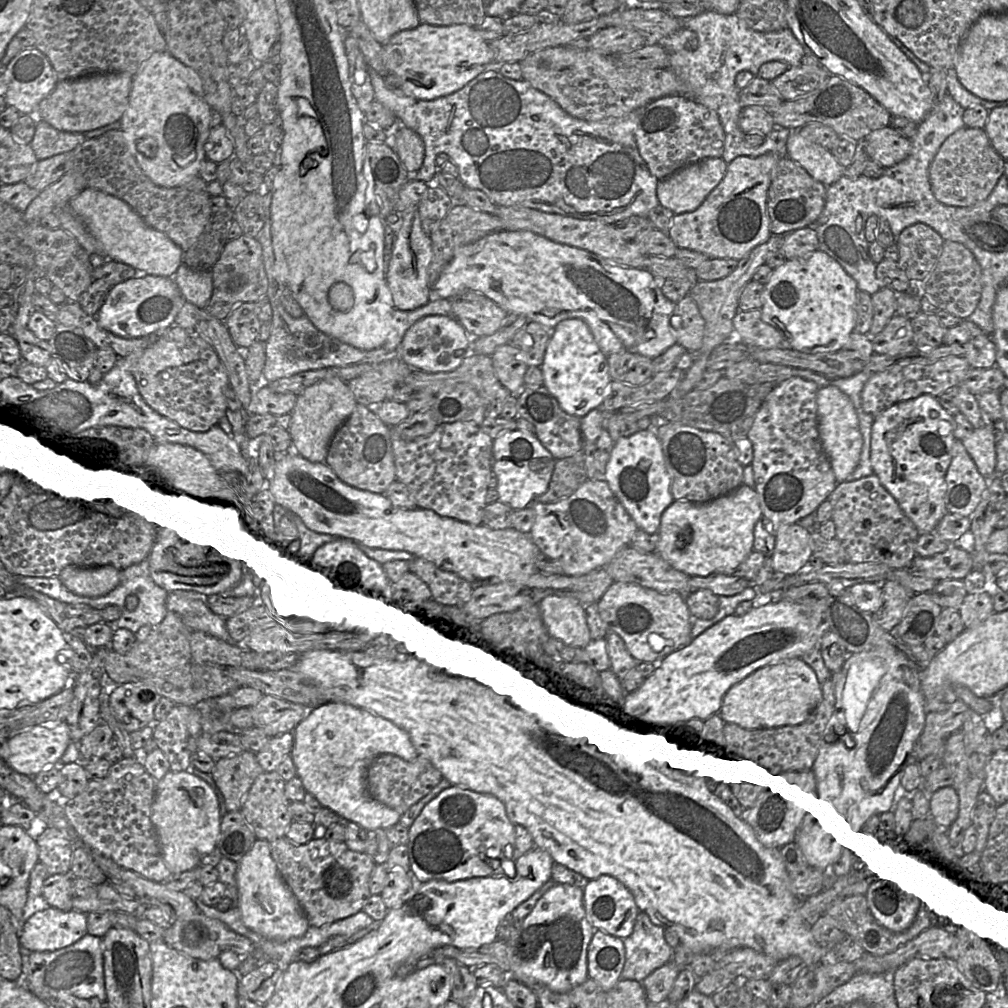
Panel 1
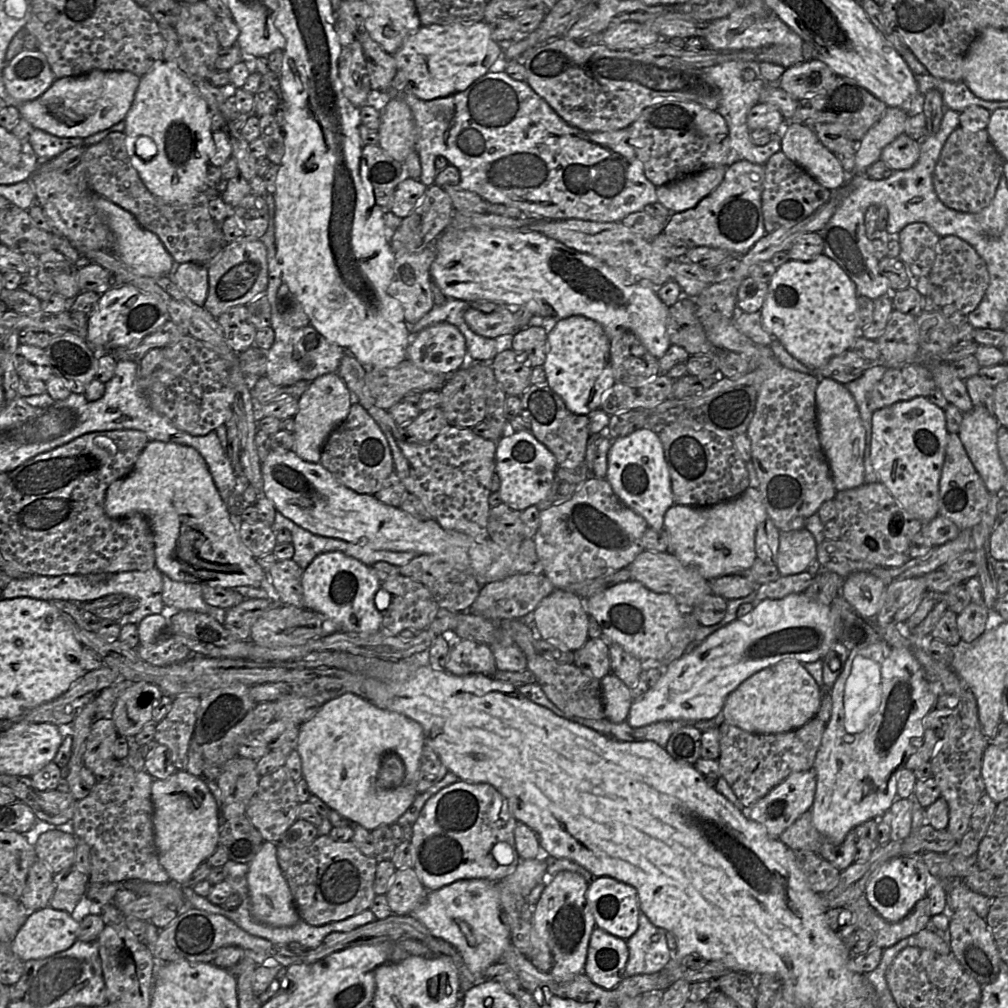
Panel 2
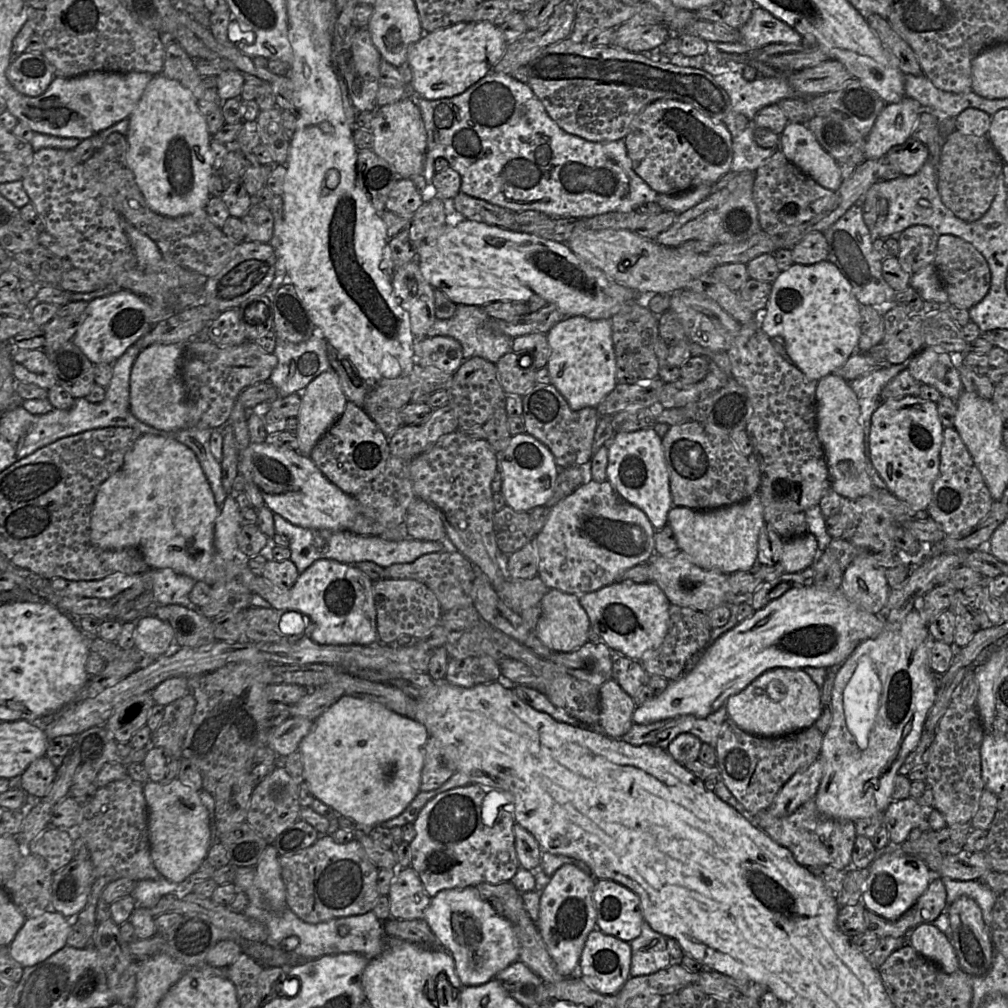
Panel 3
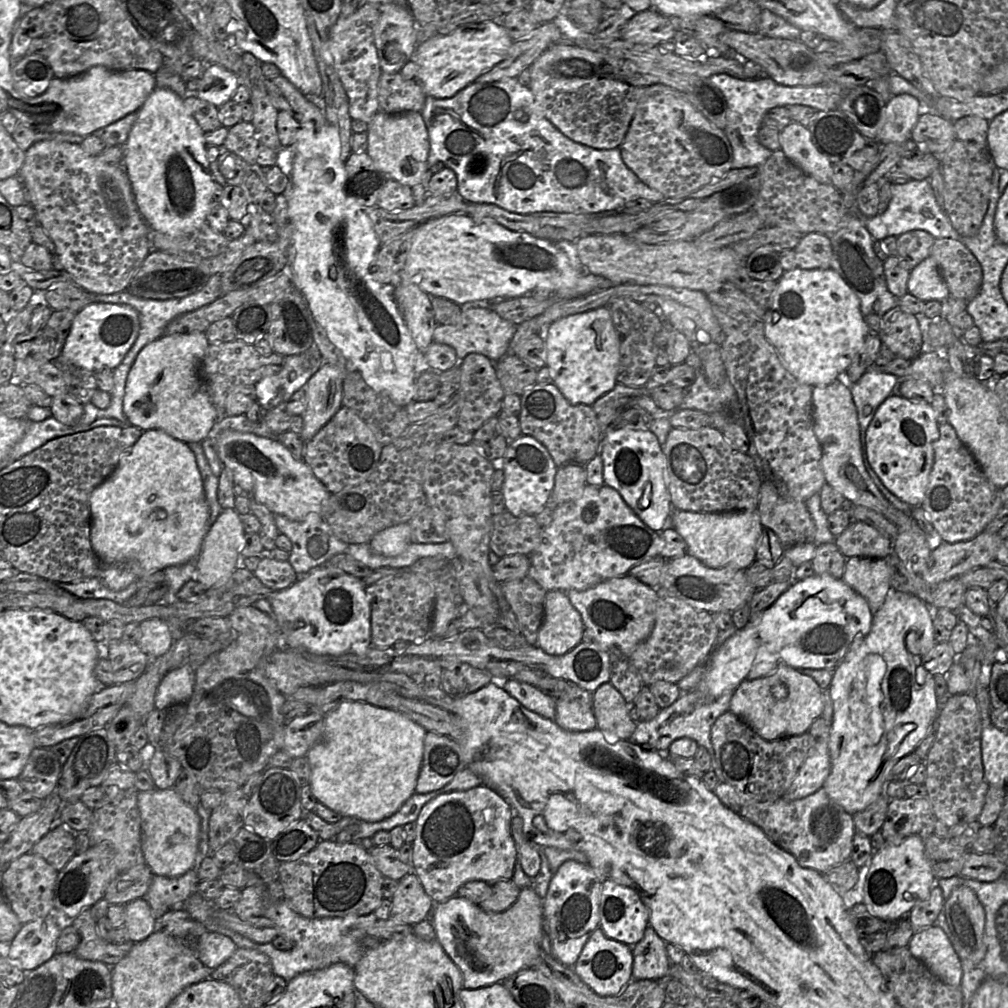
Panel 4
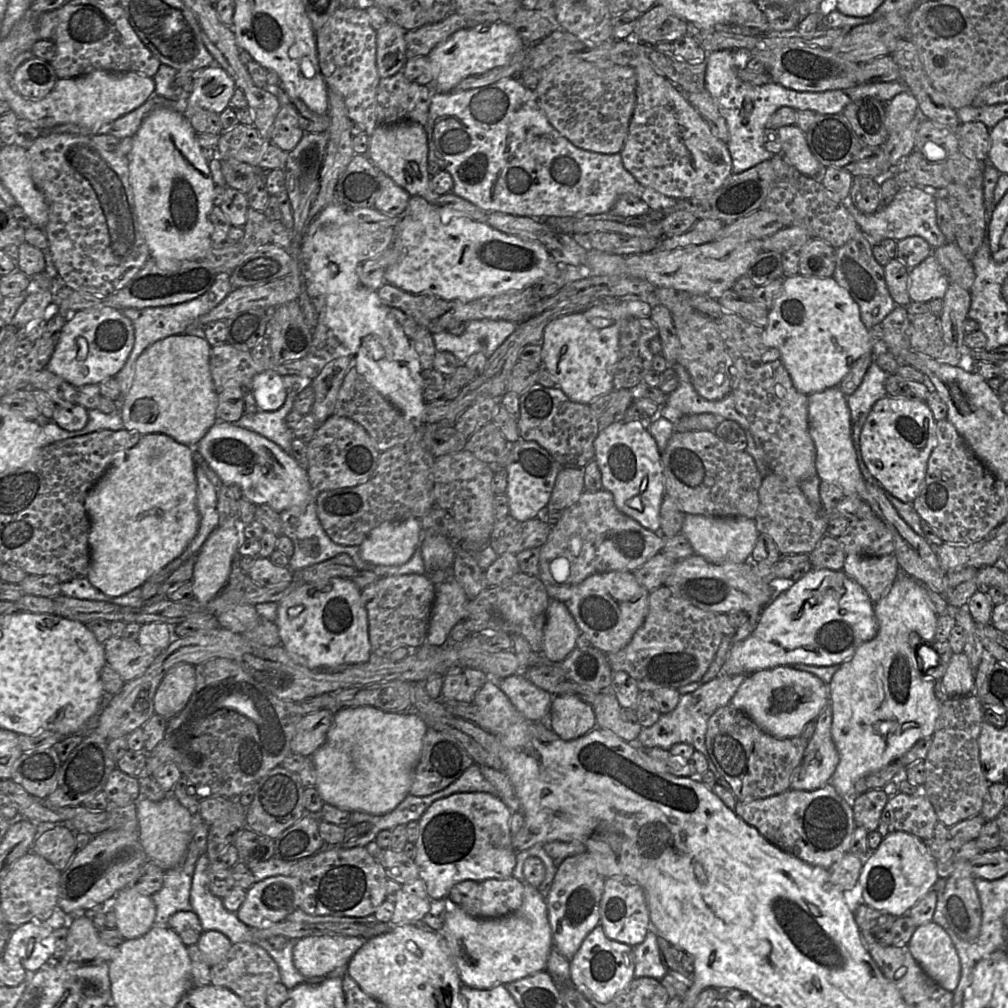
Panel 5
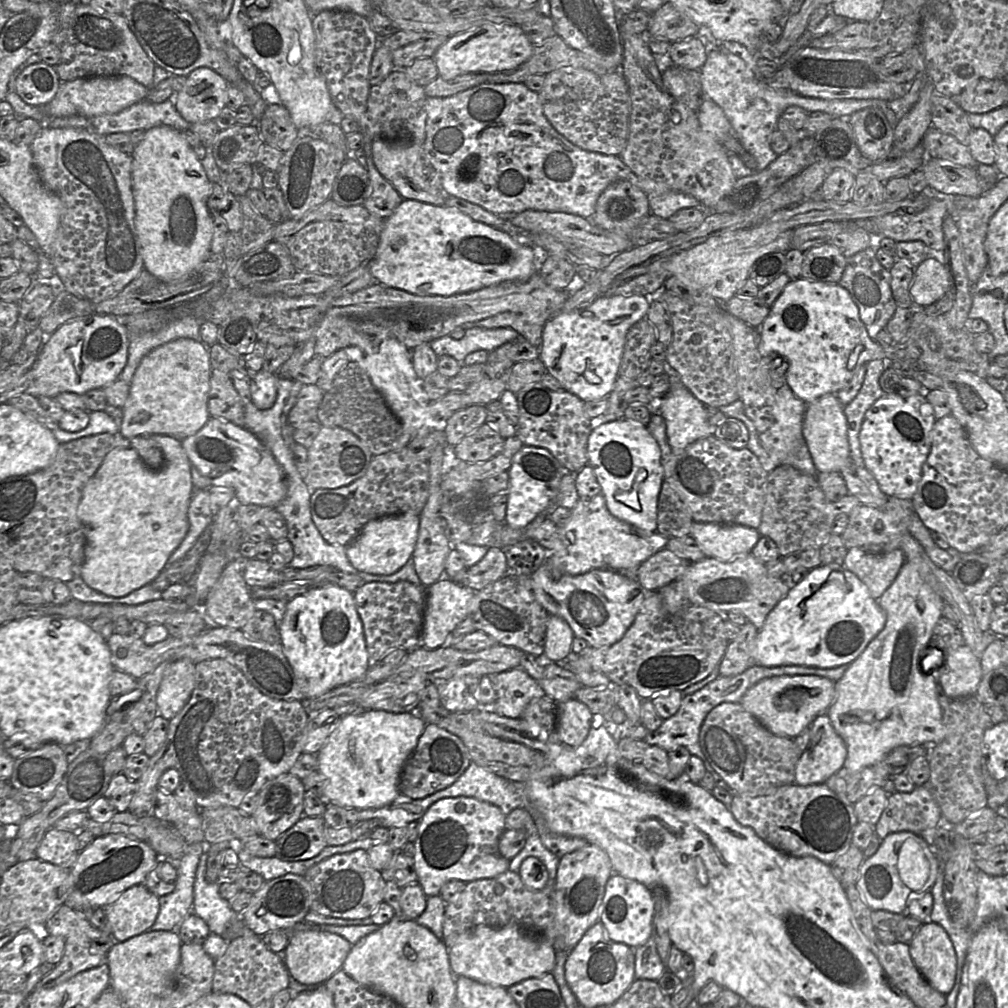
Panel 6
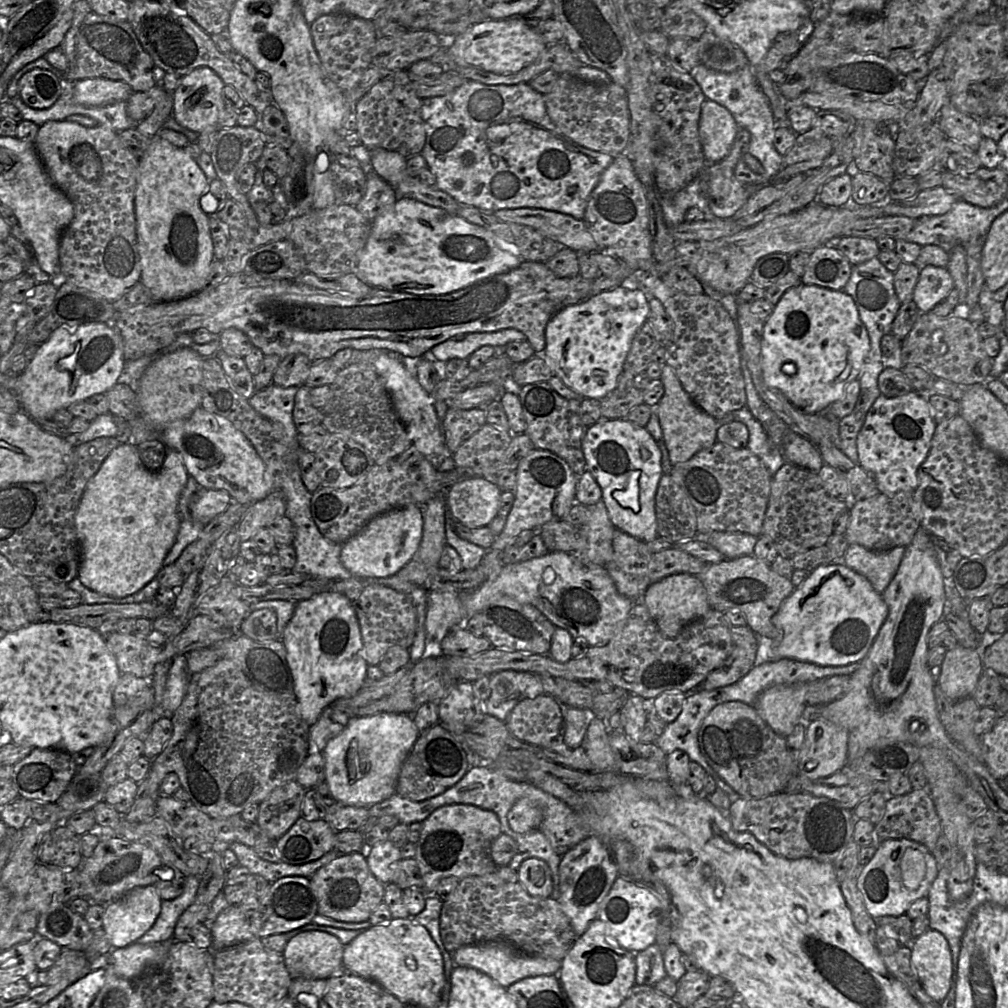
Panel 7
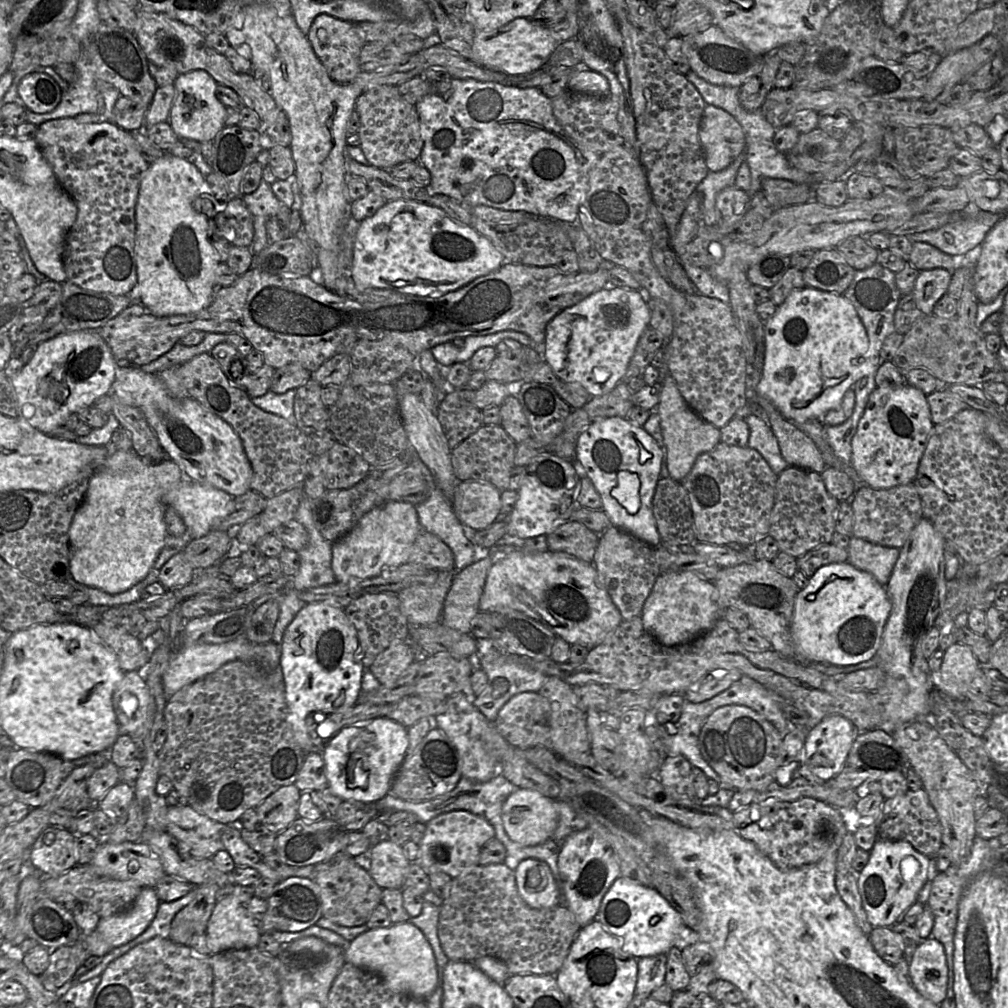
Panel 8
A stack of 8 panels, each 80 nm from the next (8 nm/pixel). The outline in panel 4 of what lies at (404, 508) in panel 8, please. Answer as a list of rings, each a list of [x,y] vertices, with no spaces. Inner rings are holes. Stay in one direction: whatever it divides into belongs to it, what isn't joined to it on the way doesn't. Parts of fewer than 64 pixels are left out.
[[[401,523],[378,532],[369,541],[369,546],[375,554],[394,557],[403,553],[411,542],[409,523]]]

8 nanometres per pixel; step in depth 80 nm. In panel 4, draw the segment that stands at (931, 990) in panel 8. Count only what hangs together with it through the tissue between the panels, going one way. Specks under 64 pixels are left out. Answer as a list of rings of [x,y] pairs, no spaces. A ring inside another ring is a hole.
[[[933,924],[915,931],[907,947],[914,957],[923,962],[944,983],[954,987],[960,986],[960,958],[940,927]]]

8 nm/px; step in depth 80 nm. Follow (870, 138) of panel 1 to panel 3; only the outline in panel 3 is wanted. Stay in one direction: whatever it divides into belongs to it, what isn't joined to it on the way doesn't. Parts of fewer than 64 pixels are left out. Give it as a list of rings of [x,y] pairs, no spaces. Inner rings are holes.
[[[908,138],[903,144],[892,147],[884,157],[886,162],[896,166],[902,175],[915,175],[929,158],[929,151],[925,144]]]

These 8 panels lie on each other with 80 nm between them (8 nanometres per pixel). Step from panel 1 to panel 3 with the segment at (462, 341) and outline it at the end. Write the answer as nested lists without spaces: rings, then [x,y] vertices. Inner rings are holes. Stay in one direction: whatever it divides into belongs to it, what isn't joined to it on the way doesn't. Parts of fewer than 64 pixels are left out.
[[[449,336],[425,337],[415,340],[415,361],[423,367],[434,367],[454,374],[462,362],[461,344]]]

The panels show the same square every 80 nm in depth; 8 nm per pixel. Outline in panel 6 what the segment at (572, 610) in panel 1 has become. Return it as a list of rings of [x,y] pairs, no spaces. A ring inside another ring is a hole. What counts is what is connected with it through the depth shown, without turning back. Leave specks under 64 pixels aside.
[[[550,615],[545,640],[544,658],[548,662],[562,663],[572,652],[575,635],[569,624],[558,616]]]

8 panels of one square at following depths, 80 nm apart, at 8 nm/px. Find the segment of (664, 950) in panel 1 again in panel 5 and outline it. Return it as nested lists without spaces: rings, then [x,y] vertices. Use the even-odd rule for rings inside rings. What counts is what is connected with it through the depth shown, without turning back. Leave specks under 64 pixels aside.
[[[650,927],[645,940],[634,948],[634,977],[651,977],[661,980],[667,969],[663,965],[658,945],[658,936]]]

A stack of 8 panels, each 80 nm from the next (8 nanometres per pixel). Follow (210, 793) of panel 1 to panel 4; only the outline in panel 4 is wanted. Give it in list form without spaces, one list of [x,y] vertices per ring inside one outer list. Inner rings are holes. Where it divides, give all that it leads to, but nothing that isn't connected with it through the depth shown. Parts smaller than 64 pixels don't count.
[[[173,788],[138,792],[137,804],[141,819],[141,846],[145,863],[153,874],[178,877],[195,865],[201,819]]]

